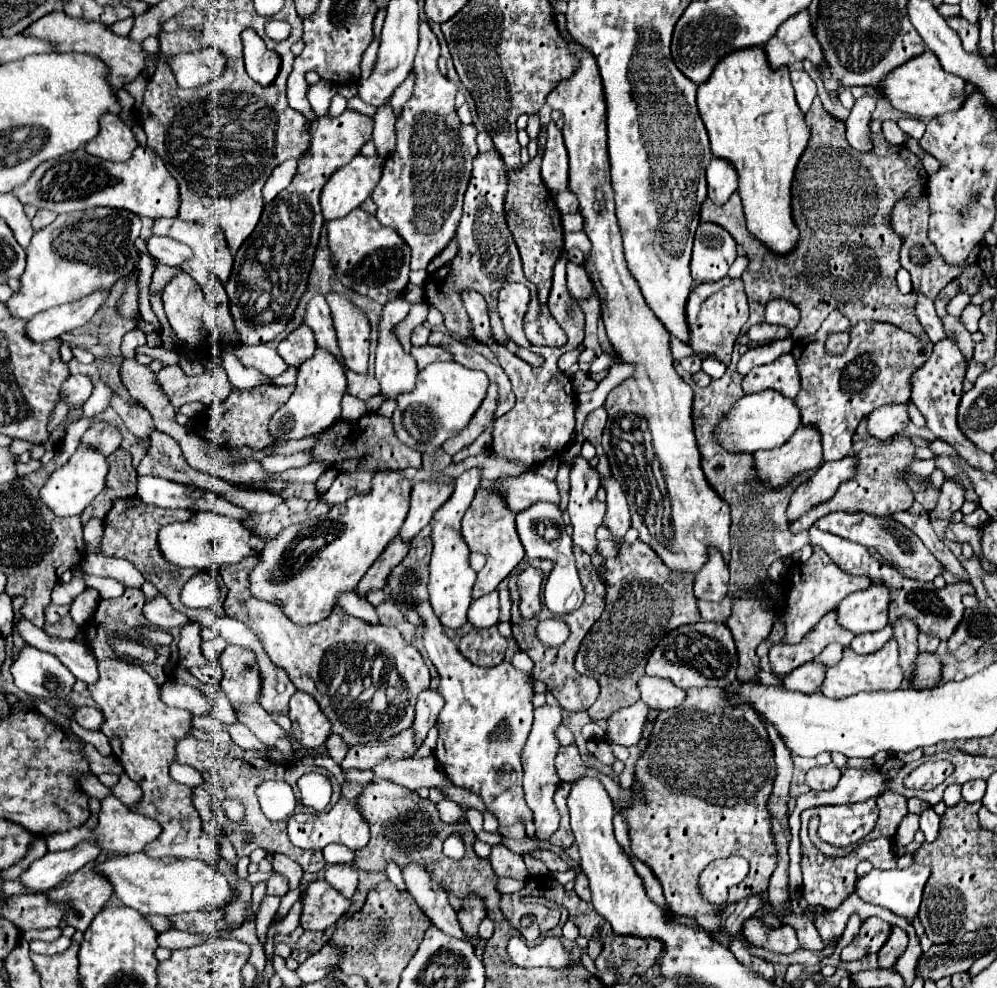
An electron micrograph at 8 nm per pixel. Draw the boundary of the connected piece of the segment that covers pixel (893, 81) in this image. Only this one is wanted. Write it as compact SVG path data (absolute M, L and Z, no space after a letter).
M930 50L898 66L880 82L882 94L890 102L890 106L910 118L934 118L946 112L960 110L964 104L964 86L966 82L960 76L944 72L938 58Z

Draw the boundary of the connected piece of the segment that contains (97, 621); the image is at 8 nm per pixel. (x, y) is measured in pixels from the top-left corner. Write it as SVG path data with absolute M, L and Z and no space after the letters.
M126 588L120 598L100 602L90 626L84 626L88 634L88 646L98 660L112 656L112 646L106 644L112 636L130 636L138 626L150 626L142 614L142 606L144 594L136 588Z

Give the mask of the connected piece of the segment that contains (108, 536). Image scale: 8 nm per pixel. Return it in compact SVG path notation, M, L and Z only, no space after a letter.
M138 496L118 498L118 500L114 500L114 506L112 506L112 510L108 512L108 516L104 520L102 554L130 560L142 572L142 576L148 582L152 582L166 596L166 600L176 610L180 610L182 614L186 614L192 620L198 620L202 626L210 628L212 622L214 622L214 618L216 618L212 610L196 610L196 608L188 608L188 606L184 606L180 602L180 590L192 578L192 574L196 574L196 570L192 570L192 568L176 568L174 564L168 564L168 560L164 560L162 552L160 552L160 548L156 544L158 530L164 524L178 522L178 520L188 520L190 516L192 516L192 510L164 510L164 508L156 508L156 506L144 504Z

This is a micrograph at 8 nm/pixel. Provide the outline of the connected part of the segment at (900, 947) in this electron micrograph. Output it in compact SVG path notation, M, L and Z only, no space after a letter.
M894 926L888 942L878 952L878 964L880 964L880 968L884 968L884 970L894 968L896 960L904 954L906 946L908 946L908 934L906 934L906 930Z

